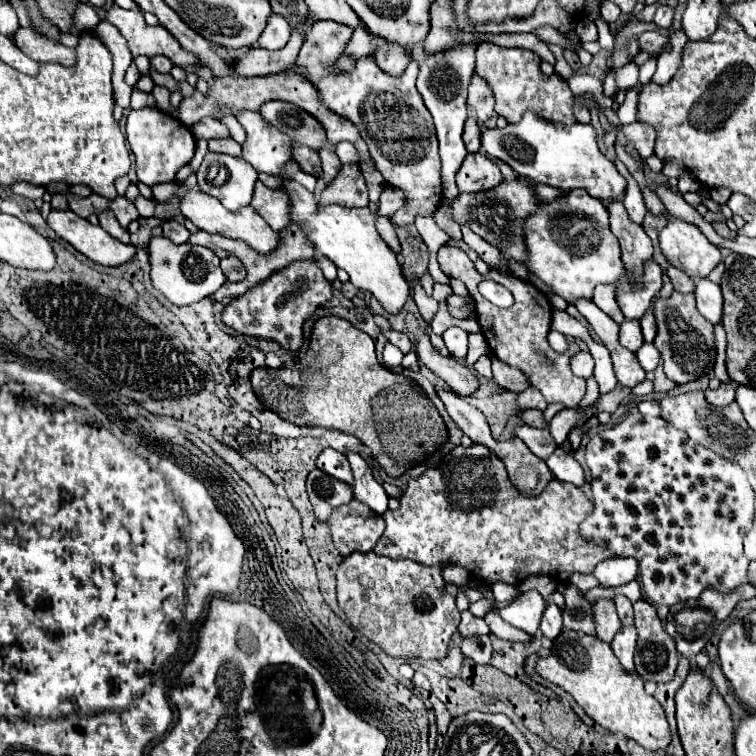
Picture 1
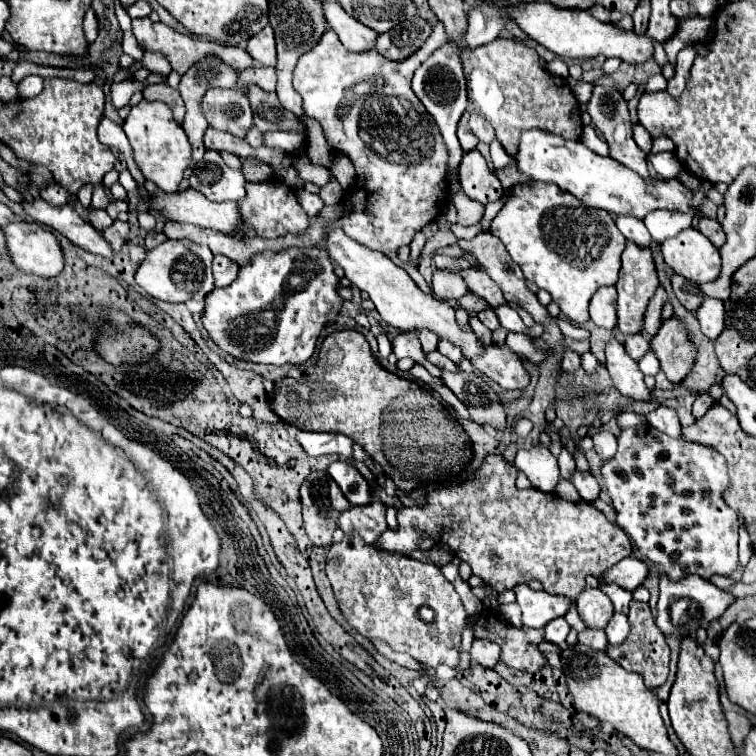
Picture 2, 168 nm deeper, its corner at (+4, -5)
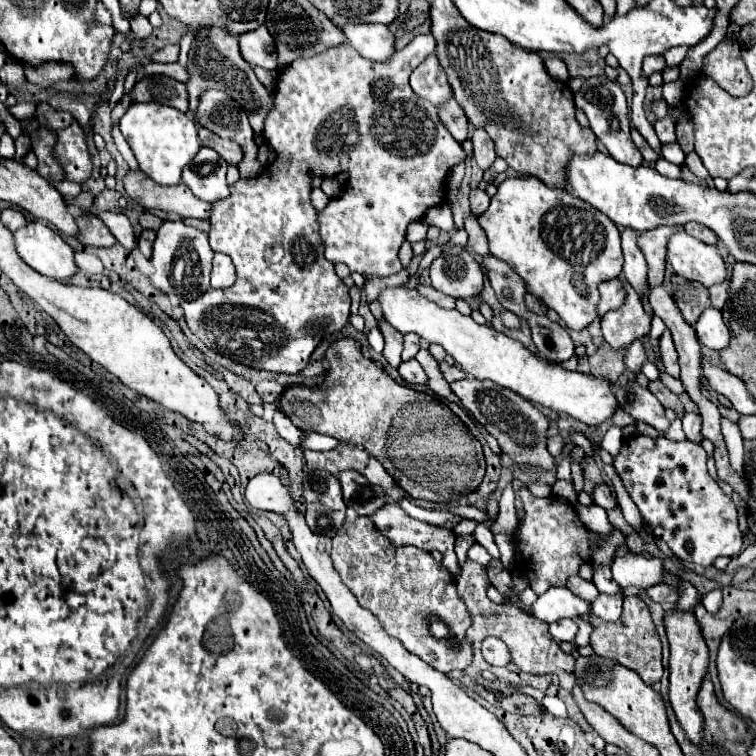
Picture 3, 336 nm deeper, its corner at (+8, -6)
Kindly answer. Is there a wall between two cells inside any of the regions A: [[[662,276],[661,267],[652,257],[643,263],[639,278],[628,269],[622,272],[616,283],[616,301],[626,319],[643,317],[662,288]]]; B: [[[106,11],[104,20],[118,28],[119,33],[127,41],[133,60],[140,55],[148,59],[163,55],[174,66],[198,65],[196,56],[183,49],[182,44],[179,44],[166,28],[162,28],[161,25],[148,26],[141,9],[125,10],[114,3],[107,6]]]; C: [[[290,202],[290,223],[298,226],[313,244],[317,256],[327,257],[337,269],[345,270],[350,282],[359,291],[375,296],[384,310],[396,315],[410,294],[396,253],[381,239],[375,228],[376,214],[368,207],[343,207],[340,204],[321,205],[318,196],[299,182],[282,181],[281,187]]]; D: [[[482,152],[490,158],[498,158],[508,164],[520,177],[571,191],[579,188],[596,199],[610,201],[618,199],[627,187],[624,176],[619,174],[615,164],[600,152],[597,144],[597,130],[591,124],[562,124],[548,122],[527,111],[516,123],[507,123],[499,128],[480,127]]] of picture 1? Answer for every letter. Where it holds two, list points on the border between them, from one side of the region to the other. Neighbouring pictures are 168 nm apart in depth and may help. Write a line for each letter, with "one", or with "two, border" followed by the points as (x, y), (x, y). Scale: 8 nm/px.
A: one
B: one
C: one
D: one

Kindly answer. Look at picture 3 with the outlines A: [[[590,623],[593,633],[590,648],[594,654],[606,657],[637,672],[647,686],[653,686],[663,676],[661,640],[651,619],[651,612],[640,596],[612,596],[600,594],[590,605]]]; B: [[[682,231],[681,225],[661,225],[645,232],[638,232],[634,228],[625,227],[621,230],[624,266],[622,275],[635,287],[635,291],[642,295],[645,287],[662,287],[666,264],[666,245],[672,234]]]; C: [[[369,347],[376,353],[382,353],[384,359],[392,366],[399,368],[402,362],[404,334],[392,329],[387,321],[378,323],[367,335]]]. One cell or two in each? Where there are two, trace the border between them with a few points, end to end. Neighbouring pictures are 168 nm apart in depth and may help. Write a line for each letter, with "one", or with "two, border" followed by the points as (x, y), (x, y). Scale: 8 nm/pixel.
A: two, border (623, 594), (621, 613), (616, 621), (607, 622), (599, 620), (592, 614), (589, 615)
B: two, border (642, 232), (637, 242), (646, 261), (646, 279), (648, 282)
C: two, border (379, 327), (384, 342), (382, 353)

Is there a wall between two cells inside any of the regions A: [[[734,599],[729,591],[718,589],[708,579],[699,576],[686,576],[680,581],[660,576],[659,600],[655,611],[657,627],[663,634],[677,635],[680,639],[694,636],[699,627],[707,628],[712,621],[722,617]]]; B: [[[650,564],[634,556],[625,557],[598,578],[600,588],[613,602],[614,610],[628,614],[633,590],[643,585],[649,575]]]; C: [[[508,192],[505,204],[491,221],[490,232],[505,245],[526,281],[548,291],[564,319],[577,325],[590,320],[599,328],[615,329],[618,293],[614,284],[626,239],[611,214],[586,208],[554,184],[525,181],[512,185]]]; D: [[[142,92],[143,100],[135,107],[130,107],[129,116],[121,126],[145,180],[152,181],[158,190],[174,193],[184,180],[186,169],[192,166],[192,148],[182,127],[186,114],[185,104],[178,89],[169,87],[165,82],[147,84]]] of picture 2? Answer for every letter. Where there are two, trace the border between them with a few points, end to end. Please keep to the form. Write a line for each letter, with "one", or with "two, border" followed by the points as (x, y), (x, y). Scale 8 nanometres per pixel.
A: one
B: two, border (600, 584), (614, 583), (631, 592)
C: two, border (613, 284), (602, 285), (592, 295), (587, 305), (590, 319)
D: two, border (143, 98), (163, 102), (171, 110), (172, 116), (181, 125)

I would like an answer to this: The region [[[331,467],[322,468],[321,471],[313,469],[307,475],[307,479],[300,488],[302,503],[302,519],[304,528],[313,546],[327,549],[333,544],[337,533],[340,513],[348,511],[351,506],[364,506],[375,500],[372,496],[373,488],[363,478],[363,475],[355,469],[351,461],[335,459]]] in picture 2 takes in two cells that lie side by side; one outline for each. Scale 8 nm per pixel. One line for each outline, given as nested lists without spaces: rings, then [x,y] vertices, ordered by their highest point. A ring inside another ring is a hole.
[[[335,459],[331,467],[325,467],[326,473],[333,477],[339,485],[343,495],[352,506],[364,506],[375,500],[372,496],[373,488],[370,483],[363,478],[363,475],[355,469],[351,461]]]
[[[325,468],[321,471],[313,469],[312,473],[307,475],[307,479],[302,484],[300,488],[300,499],[302,503],[302,519],[304,522],[304,528],[309,536],[310,541],[313,546],[327,549],[327,547],[333,544],[335,539],[335,533],[337,533],[338,520],[340,513],[348,511],[352,506],[343,492],[341,491],[339,485],[334,481],[333,477],[326,473]]]

